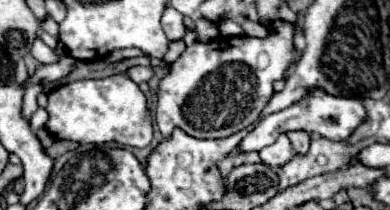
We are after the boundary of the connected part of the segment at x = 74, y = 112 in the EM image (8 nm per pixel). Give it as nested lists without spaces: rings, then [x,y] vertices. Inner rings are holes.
[[[113,75],[105,79],[71,81],[49,93],[49,121],[47,131],[55,139],[69,139],[77,143],[121,143],[129,147],[147,147],[153,137],[151,111],[139,85],[127,75]]]

